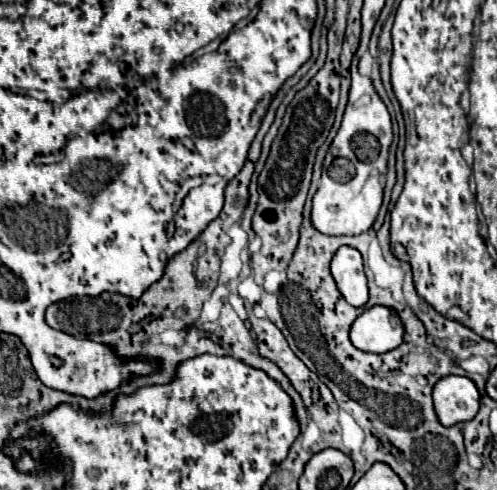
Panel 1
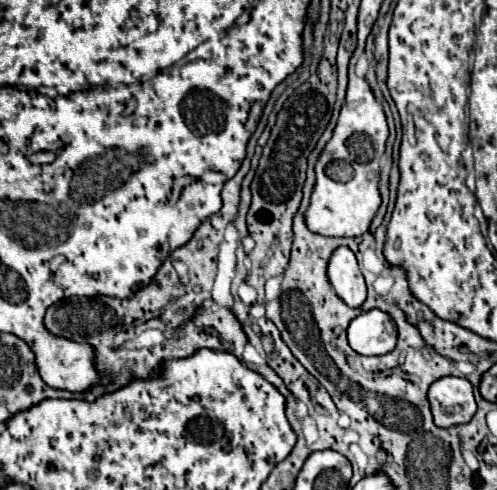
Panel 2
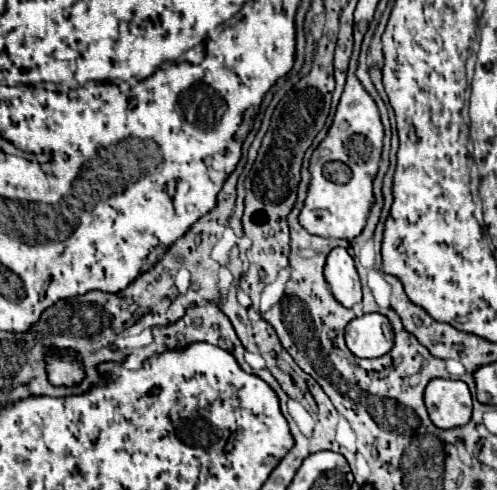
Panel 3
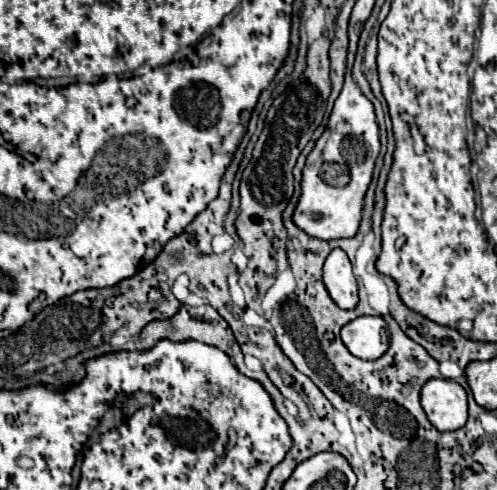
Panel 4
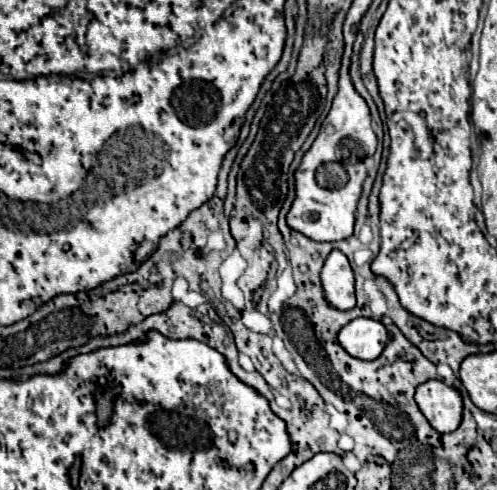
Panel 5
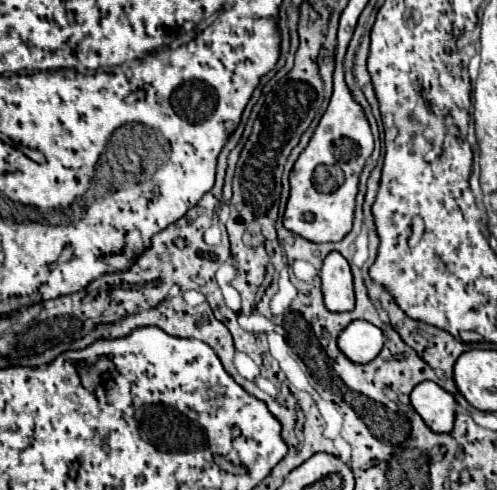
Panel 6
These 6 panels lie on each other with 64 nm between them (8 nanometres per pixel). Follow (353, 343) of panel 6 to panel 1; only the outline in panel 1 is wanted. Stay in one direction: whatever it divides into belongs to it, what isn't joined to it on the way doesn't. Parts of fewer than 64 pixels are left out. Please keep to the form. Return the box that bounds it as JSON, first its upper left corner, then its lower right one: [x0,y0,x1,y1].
[350,306,404,354]

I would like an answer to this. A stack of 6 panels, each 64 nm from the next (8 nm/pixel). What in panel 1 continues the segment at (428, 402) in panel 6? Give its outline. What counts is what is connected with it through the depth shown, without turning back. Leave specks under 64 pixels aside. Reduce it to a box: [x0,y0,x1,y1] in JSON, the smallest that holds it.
[432,376,480,426]

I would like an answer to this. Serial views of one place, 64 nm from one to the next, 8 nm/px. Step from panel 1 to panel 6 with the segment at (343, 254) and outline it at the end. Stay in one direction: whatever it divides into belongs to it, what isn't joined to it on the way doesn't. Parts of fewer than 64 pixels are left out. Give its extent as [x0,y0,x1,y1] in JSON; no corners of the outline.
[320,252,354,312]

